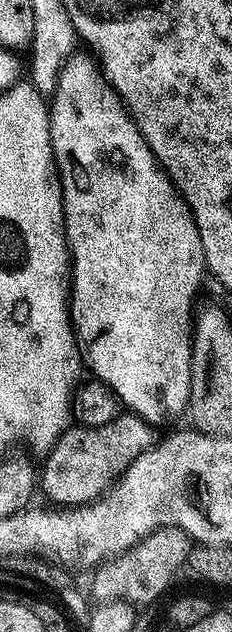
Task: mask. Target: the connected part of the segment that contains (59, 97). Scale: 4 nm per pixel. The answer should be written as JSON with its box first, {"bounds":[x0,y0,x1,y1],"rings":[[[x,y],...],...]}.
{"bounds":[50,53,206,425],"rings":[[[74,53],[66,61],[64,72],[56,94],[50,99],[50,122],[52,125],[52,152],[56,158],[56,169],[60,172],[60,188],[64,198],[64,236],[68,242],[70,256],[70,314],[76,342],[80,345],[83,362],[92,370],[91,374],[116,394],[117,399],[131,414],[145,423],[159,425],[172,423],[180,414],[188,411],[188,398],[192,392],[192,340],[194,338],[194,310],[192,302],[200,282],[206,279],[202,237],[186,200],[180,196],[164,168],[156,162],[154,153],[146,145],[135,121],[128,115],[123,101],[105,81],[95,60],[86,53]]]}

